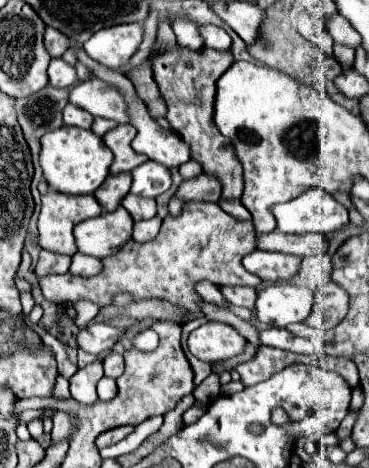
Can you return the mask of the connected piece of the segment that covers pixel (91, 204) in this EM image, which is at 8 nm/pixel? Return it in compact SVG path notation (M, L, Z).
M50 190L48 194L42 196L42 210L40 210L40 218L38 218L38 232L40 232L40 246L44 250L52 250L58 254L76 254L76 238L72 234L74 226L100 216L102 214L102 206L98 204L98 200L92 194L84 194L84 196L72 196L72 194L62 194L56 190Z

